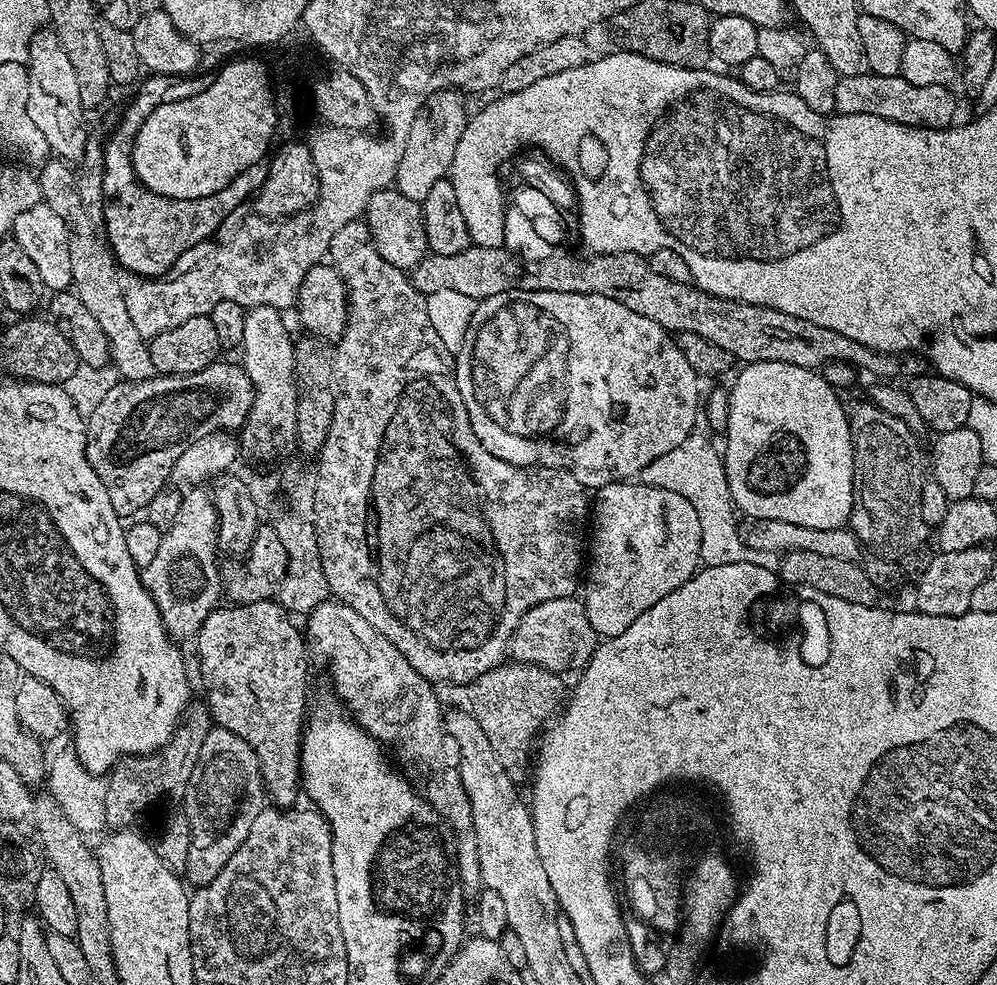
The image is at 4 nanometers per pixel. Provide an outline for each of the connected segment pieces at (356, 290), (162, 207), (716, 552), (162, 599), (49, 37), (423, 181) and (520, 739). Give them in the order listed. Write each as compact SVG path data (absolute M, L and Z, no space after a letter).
M363 219L340 225L340 229L330 238L327 259L338 270L348 292L348 317L344 333L334 344L336 401L333 422L315 461L317 482L314 489L314 518L317 540L322 570L325 571L331 595L340 603L358 610L366 622L380 624L380 596L376 596L376 588L372 588L372 580L368 580L368 552L364 552L364 492L368 492L368 476L372 476L376 444L380 444L380 432L384 432L384 424L388 424L388 416L392 416L392 404L396 404L396 392L400 392L400 384L404 384L412 372L436 372L436 376L440 376L444 360L454 360L454 356L446 350L446 346L442 346L442 338L438 338L430 323L424 293L412 285L405 269L390 266L390 262L378 254Z
M117 126L111 129L112 137L108 140L108 145L104 148L104 228L108 231L108 236L106 234L107 243L110 245L113 255L116 257L116 262L121 269L126 270L129 268L132 272L137 272L137 277L140 278L160 278L165 275L171 269L174 262L178 262L178 258L182 258L182 254L186 250L190 250L194 246L203 244L205 242L211 241L212 235L220 228L220 223L225 219L226 221L231 217L234 209L241 207L245 202L244 199L251 197L255 193L258 187L257 177L252 177L252 174L245 174L242 176L236 176L224 187L222 190L218 190L214 194L210 194L206 198L194 198L193 200L168 200L164 196L154 194L149 188L145 188L143 184L140 183L140 179L137 178L135 172L132 171L132 154L130 148L124 145L124 138L122 135L122 130Z
M694 430L674 450L662 454L662 458L654 458L650 466L640 471L639 483L646 486L658 486L662 490L674 490L674 494L682 494L690 506L694 506L698 514L698 526L702 526L702 546L700 547L701 561L707 566L730 566L738 562L750 563L760 560L761 564L768 564L768 551L760 556L760 550L751 549L741 536L741 525L736 520L737 509L732 503L730 486L724 469L724 457L700 433Z
M196 486L183 493L174 526L162 533L162 543L150 566L140 569L140 580L156 603L169 637L195 637L202 622L206 622L213 608L221 603L222 572L220 576L216 556L216 511L211 495L203 487Z
M41 30L32 35L26 67L26 111L30 113L34 126L42 130L49 153L65 162L82 159L84 147L88 144L88 128L84 125L86 110L82 106L82 98L78 98L78 74L74 74L74 66L66 50L62 50L62 42L58 42L55 31Z
M443 88L440 92L430 94L418 110L404 143L402 162L398 162L394 181L395 188L406 194L406 198L422 202L426 194L430 194L434 182L449 175L454 162L454 150L458 150L458 142L470 119L470 112L464 109L463 98L465 99L459 91Z
M504 662L499 668L492 668L467 685L466 692L472 699L472 705L470 705L472 716L478 722L478 726L482 726L482 731L486 734L490 746L494 746L494 754L498 754L498 762L502 762L502 770L506 770L506 774L510 774L510 778L514 781L523 782L529 779L530 756L528 760L528 751L531 748L533 751L534 741L541 729L545 727L544 719L548 715L551 717L561 707L560 680L561 677L557 673L547 672L545 668L540 668L537 664Z

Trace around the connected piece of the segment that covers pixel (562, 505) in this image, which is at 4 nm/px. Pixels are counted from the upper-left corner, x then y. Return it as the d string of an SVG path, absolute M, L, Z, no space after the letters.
M476 440L468 444L468 456L472 456L472 468L476 468L476 476L480 476L484 492L488 492L488 512L492 512L492 528L496 528L496 536L500 536L508 572L512 572L512 580L520 580L520 604L530 610L535 604L554 598L576 596L586 560L586 525L590 520L590 496L584 484L567 468L531 468L502 462Z

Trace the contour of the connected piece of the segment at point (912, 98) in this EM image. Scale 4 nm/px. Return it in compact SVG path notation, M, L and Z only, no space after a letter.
M867 71L853 76L840 76L834 90L834 106L839 115L874 114L921 128L946 128L957 119L956 96L947 84L942 86L914 86L901 76L879 76Z

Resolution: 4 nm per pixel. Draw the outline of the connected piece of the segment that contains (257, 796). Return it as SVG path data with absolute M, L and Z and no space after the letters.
M214 726L207 736L190 782L182 797L182 811L190 822L190 845L185 881L194 888L209 884L246 840L255 818L266 804L261 766L253 748L233 731Z

